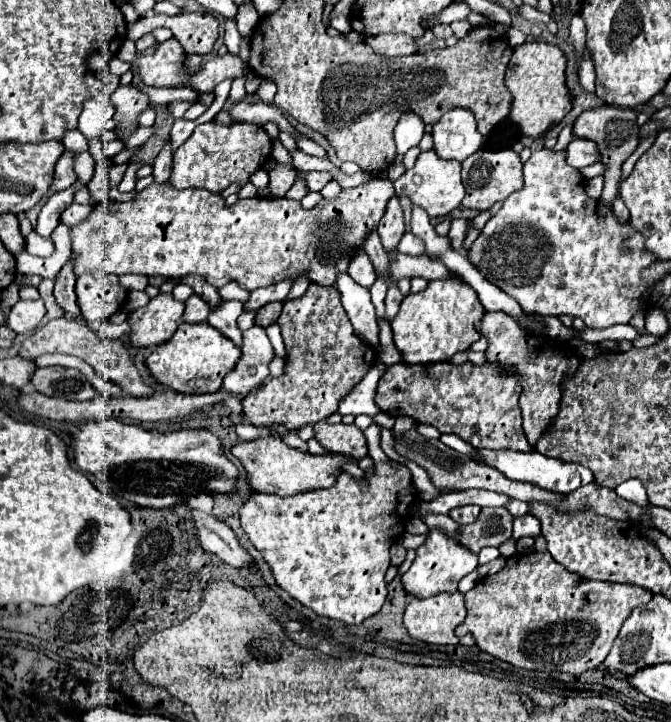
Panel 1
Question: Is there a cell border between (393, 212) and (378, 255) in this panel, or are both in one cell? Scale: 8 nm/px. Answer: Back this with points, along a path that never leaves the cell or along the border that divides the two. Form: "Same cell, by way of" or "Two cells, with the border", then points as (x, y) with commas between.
Two cells, with the border (377, 230), (382, 245), (384, 246), (384, 249), (387, 252)

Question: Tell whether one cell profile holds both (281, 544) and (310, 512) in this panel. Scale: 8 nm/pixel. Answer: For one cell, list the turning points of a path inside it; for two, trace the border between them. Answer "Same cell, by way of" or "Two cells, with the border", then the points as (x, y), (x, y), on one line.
Same cell, by way of (286, 543)

